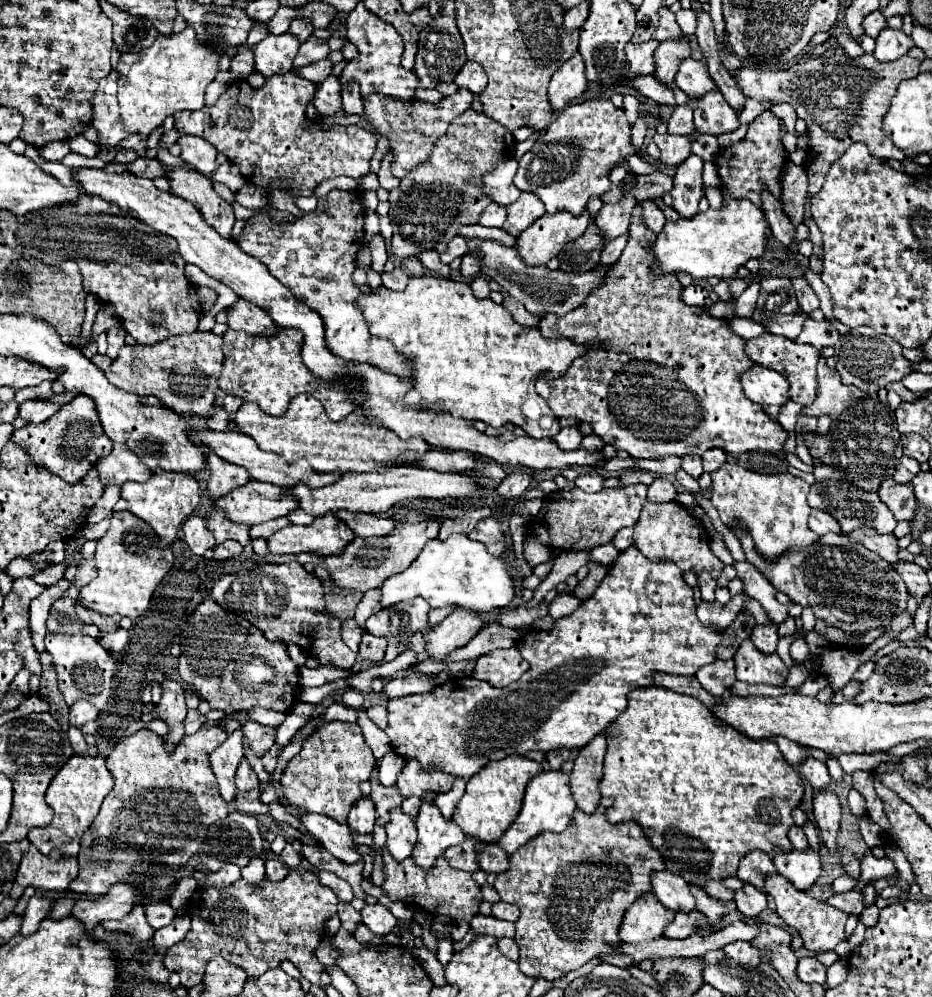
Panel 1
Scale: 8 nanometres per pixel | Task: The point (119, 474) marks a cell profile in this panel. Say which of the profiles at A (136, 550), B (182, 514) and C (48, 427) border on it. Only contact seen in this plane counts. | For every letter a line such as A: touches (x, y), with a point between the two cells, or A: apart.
A: apart
B: touches (136, 480)
C: touches (104, 455)

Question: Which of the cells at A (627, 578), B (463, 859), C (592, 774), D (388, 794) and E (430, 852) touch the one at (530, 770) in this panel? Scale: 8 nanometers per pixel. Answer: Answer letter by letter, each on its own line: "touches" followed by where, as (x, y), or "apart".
A: touches (495, 761)
B: touches (475, 837)
C: apart
D: apart
E: touches (459, 826)

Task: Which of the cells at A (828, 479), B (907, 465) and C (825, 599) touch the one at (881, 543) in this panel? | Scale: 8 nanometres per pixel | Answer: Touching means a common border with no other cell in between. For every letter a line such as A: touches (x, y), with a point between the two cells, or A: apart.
A: touches (869, 528)
B: apart
C: touches (869, 549)

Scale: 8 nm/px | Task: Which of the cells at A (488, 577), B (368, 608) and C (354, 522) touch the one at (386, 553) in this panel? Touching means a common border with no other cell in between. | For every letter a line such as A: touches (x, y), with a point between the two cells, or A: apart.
A: touches (410, 564)
B: touches (371, 589)
C: touches (379, 535)

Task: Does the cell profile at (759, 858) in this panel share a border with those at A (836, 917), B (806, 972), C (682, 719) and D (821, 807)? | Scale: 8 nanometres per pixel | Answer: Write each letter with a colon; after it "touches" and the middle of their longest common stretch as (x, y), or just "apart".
A: touches (765, 880)
B: apart
C: touches (749, 853)
D: apart

